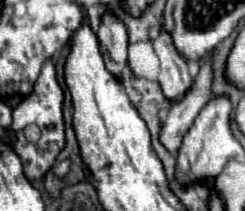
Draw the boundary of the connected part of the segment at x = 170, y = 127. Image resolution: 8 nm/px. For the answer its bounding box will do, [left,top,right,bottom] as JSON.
[161,57,213,151]

